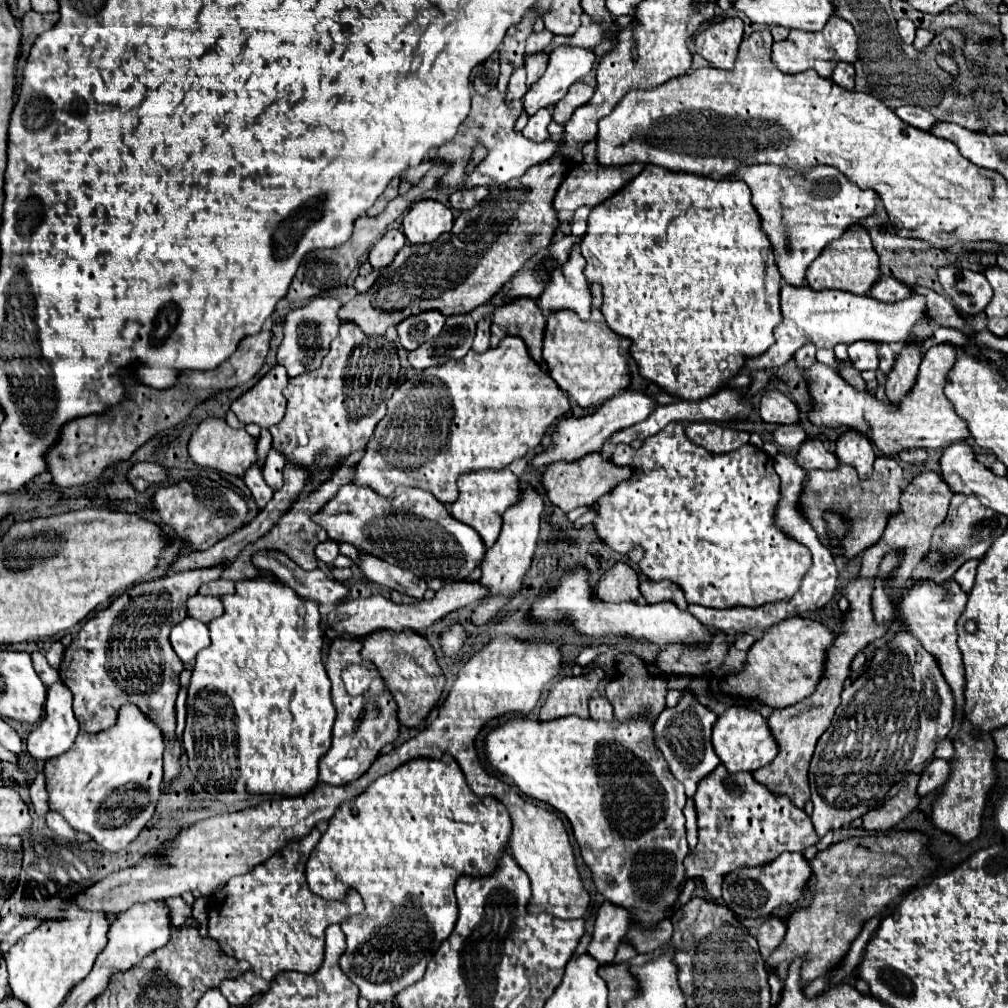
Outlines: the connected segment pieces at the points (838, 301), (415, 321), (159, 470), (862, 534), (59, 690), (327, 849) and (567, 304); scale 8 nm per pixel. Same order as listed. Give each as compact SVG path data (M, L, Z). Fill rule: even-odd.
M782 286L780 292L780 306L782 306L782 322L774 328L774 338L776 342L772 344L772 348L768 348L762 356L754 356L754 358L746 358L744 362L744 370L762 370L762 368L778 368L782 364L786 364L794 352L806 344L814 344L816 348L834 348L836 344L854 344L858 340L872 340L872 342L910 342L912 340L912 330L916 324L920 322L928 322L934 324L934 318L928 314L926 310L926 298L922 294L912 294L906 300L900 302L880 302L872 296L854 296L850 292L842 292L842 290L812 290L810 286Z
M428 310L402 320L396 326L396 330L402 348L414 350L414 346L422 346L422 342L428 342L430 338L438 336L442 326L444 326L444 316L438 310Z
M138 462L126 472L126 480L132 484L136 492L144 492L146 484L156 484L156 482L166 480L166 468L160 464Z
M880 456L874 462L872 480L860 482L858 472L852 466L840 464L836 470L810 470L810 478L806 478L806 496L802 498L804 514L812 520L812 526L818 530L822 542L826 542L826 530L822 522L824 510L836 510L846 516L852 524L846 534L846 542L842 542L846 550L846 558L854 558L858 552L870 548L882 536L890 516L898 514L900 496L902 496L902 468L892 456Z
M62 682L48 686L46 716L28 734L26 746L32 758L48 760L66 752L78 736L78 722L72 712L72 694Z
M444 756L440 760L432 760L432 758L414 758L404 762L402 766L398 766L394 772L378 778L376 782L372 782L362 794L358 794L356 798L350 798L346 802L340 804L340 808L336 810L336 814L330 818L326 832L322 834L320 842L316 844L316 848L312 850L308 862L306 862L306 878L308 878L308 888L314 890L314 894L322 896L322 898L334 898L334 900L342 900L344 894L348 892L348 888L356 888L364 900L364 912L362 916L354 916L348 918L340 924L342 932L346 934L346 952L340 956L340 968L342 972L358 986L360 990L360 998L366 998L368 1002L376 1004L376 1002L392 1002L394 994L404 990L406 986L418 982L424 976L426 964L430 962L430 958L436 954L438 946L450 936L456 918L458 918L458 906L454 900L454 884L458 880L460 874L470 874L470 876L486 876L492 874L500 856L502 856L502 848L508 844L508 836L510 836L510 816L506 814L506 806L500 804L496 798L492 796L476 796L466 780L464 774L458 766L458 762L452 756Z
M574 248L562 266L554 264L552 266L554 270L548 270L550 274L544 292L536 298L536 304L544 314L552 314L558 310L572 310L578 314L580 320L590 318L592 294L590 284L582 274L584 266L586 260Z

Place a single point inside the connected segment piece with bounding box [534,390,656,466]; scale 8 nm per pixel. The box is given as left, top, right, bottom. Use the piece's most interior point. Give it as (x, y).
(573, 438)

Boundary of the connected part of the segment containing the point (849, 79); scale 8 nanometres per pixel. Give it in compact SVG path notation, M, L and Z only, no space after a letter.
M838 62L838 66L834 68L834 74L832 74L832 80L842 88L852 90L854 88L854 66L846 64L846 62Z

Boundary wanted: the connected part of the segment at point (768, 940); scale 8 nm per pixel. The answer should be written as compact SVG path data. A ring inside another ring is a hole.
M766 918L760 926L756 928L750 928L750 934L758 940L758 946L760 946L760 954L764 958L768 958L774 948L784 940L784 934L786 934L786 924L782 918Z

